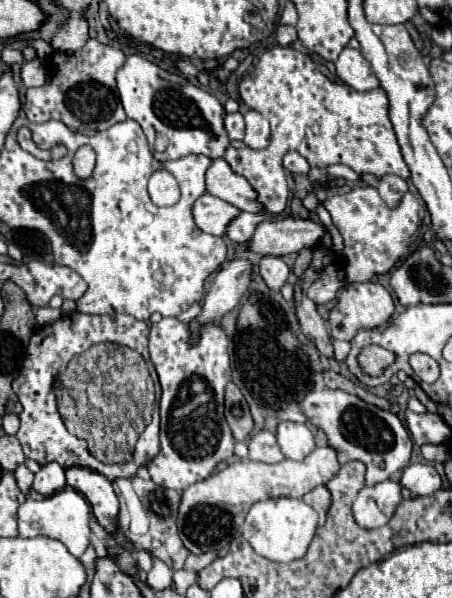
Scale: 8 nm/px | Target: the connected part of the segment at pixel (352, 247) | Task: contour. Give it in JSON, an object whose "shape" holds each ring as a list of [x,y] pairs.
{"shape":[[[353,184],[351,192],[329,196],[327,200],[323,200],[323,206],[331,214],[333,226],[343,236],[341,260],[345,262],[345,282],[369,282],[373,276],[387,274],[415,242],[421,226],[421,204],[411,192],[407,192],[395,208],[389,208],[381,200],[377,188]]]}

